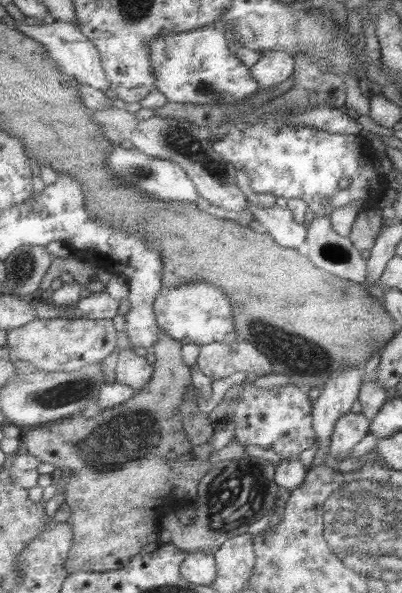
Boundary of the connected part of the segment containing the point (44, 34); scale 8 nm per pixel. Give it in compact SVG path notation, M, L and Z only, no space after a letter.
M18 17L16 24L17 29L21 33L41 41L40 43L48 49L50 56L58 61L61 70L66 74L77 77L79 82L98 89L111 87L111 81L103 69L101 55L96 45L90 38L84 35L82 29L76 26L76 24L55 21L54 24L32 26L23 24L21 18Z

